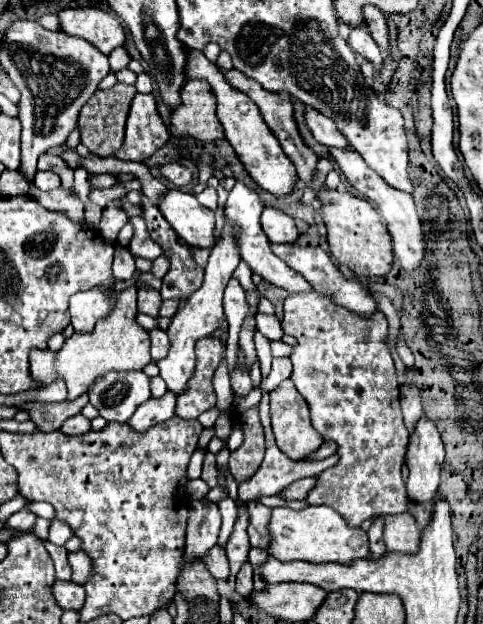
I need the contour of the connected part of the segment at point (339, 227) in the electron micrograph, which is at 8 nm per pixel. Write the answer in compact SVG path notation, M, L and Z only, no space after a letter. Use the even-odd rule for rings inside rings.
M325 188L317 192L317 200L319 216L327 228L327 242L333 258L339 264L347 264L357 278L385 276L393 264L393 246L381 214L363 198L331 192Z

